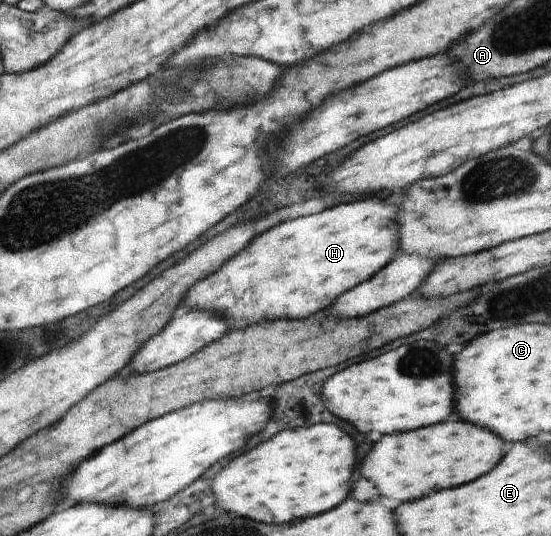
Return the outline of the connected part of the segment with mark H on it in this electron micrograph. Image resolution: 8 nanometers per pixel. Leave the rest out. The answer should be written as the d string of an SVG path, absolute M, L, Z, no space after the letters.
M361 196L361 200L337 204L321 214L311 214L295 220L281 222L258 234L253 242L237 256L221 264L213 274L199 280L182 302L183 309L201 308L217 312L227 318L229 329L244 328L263 320L307 319L331 306L343 292L370 280L379 270L390 264L399 249L399 208L383 200Z

